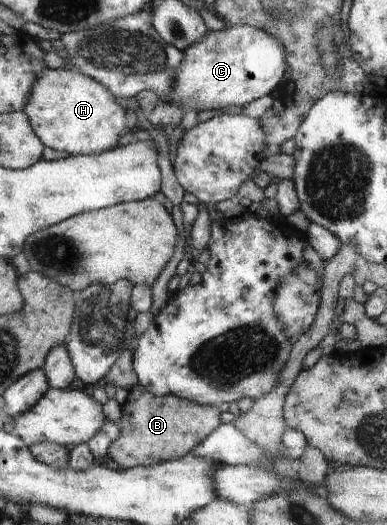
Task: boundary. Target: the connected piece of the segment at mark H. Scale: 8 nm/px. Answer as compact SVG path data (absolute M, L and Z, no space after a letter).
M70 66L48 68L38 78L25 111L46 146L72 155L90 155L116 148L124 132L126 114L109 87Z

